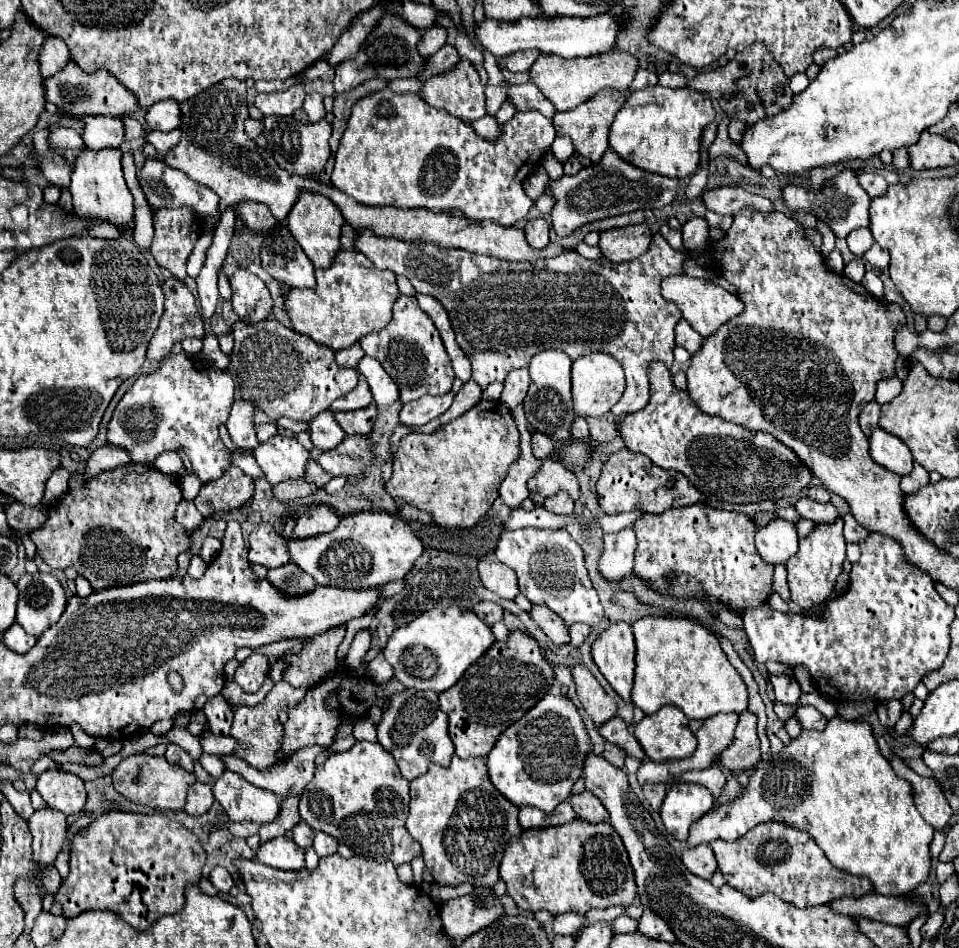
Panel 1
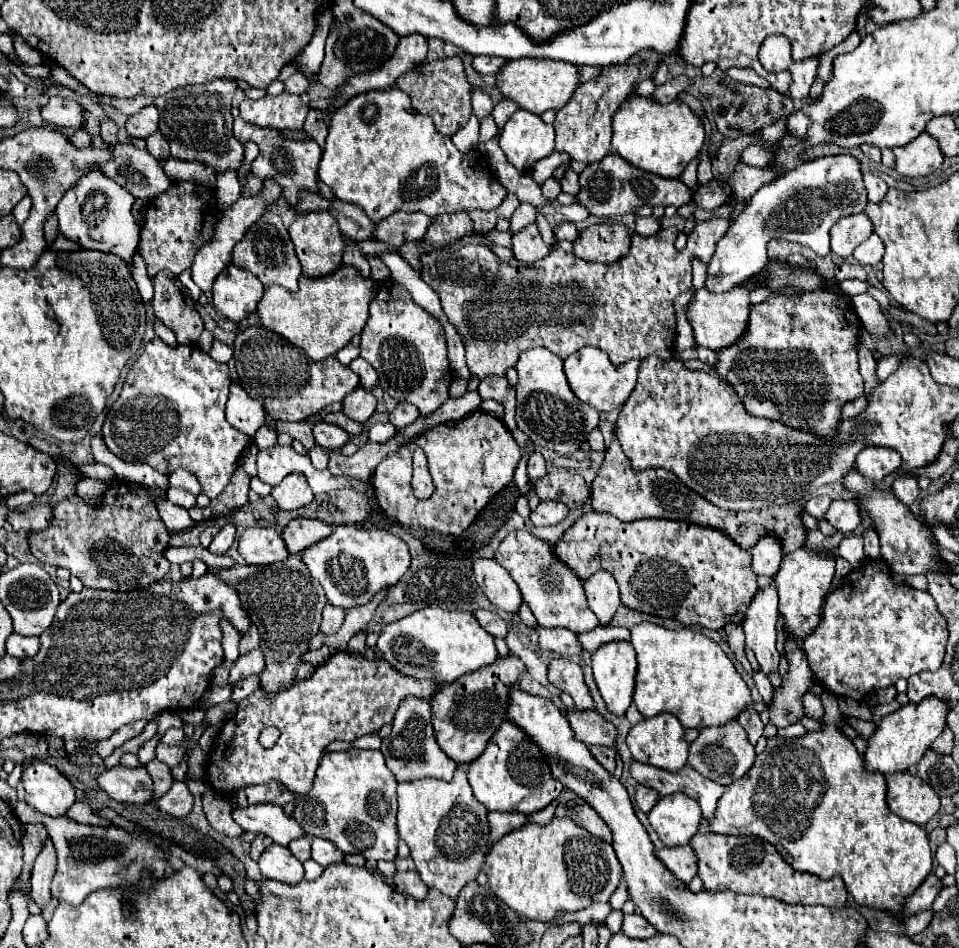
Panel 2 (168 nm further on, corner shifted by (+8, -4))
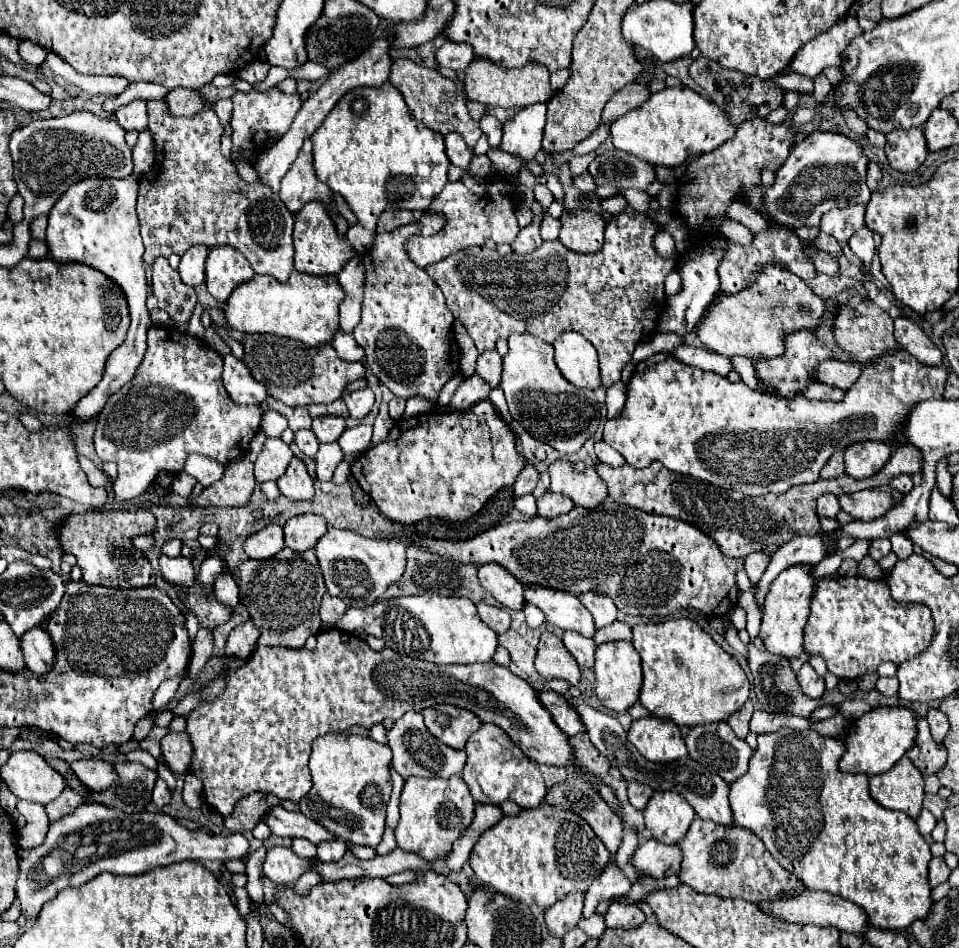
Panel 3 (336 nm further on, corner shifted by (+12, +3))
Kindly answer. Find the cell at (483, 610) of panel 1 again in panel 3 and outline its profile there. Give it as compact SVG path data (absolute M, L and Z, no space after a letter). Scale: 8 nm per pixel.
M479 603L477 613L479 613L481 621L487 623L497 635L505 633L511 625L511 611L507 611L507 609L497 609L497 607L491 607L487 603Z

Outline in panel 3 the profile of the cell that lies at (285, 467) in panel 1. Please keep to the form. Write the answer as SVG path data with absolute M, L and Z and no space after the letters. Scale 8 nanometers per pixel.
M267 439L257 461L255 461L255 479L257 483L263 481L277 481L283 471L287 469L287 463L291 461L293 453L283 439Z

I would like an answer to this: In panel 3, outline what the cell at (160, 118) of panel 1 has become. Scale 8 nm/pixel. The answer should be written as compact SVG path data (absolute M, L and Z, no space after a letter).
M137 99L125 107L119 107L115 119L125 131L143 131L147 129L147 103L143 99Z

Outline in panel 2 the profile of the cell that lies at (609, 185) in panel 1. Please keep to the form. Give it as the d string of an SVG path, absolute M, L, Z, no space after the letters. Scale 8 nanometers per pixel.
M609 154L601 162L589 164L579 176L581 192L577 194L579 204L587 206L595 216L617 216L617 214L633 214L637 206L683 206L693 200L693 192L679 178L663 178L653 176L651 172L639 170L631 166L627 160L619 158L619 154Z

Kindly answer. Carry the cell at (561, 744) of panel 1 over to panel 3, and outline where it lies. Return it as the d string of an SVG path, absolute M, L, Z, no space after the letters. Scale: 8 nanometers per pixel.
M483 723L481 729L469 737L465 753L467 763L463 769L463 781L467 783L473 799L479 803L501 805L503 801L511 799L525 809L537 807L547 795L547 789L567 778L564 767L539 765L527 759L523 751L519 751L519 747L515 747L515 743L511 743L511 739L507 739L493 723Z

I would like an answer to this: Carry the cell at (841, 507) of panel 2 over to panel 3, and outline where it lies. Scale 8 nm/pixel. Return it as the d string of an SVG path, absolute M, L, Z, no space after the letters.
M875 489L859 491L859 493L853 493L853 495L851 493L839 495L841 511L849 513L853 519L859 519L859 521L879 519L893 505L895 505L895 501L887 493L875 491Z

